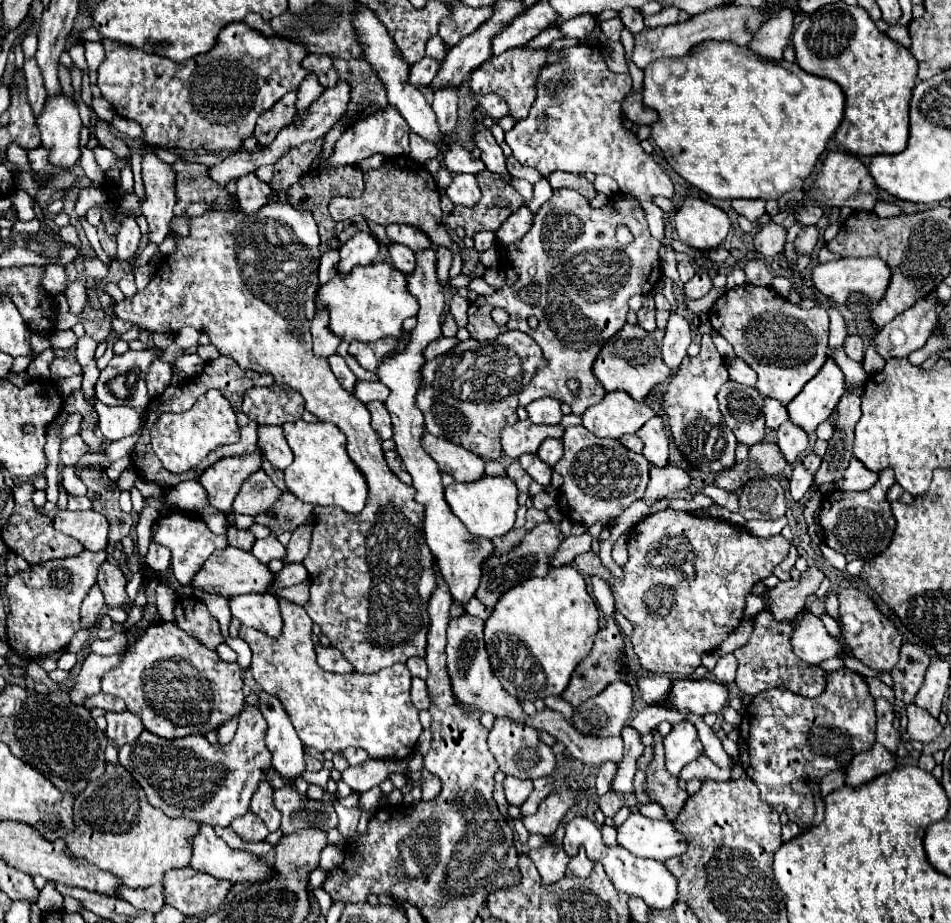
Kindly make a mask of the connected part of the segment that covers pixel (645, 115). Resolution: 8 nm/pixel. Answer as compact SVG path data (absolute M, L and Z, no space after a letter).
M641 90L637 94L629 94L623 100L623 114L637 126L651 126L651 122L657 120L657 112L643 106Z

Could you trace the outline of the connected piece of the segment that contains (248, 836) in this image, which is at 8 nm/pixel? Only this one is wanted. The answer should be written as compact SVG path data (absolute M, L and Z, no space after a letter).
M247 812L245 816L237 818L231 822L233 830L243 838L243 840L251 840L251 842L259 842L259 840L265 840L269 830L267 826L263 824L263 820L259 816L255 816L253 812Z

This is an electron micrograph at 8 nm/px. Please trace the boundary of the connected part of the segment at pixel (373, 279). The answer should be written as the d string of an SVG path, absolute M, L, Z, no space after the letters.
M373 262L369 266L355 266L351 270L351 274L345 278L335 276L329 284L319 288L317 308L323 308L323 306L327 306L331 310L331 314L329 314L331 330L345 342L351 342L351 340L375 342L379 338L401 338L403 336L403 320L417 316L417 310L419 310L419 302L407 290L405 276L387 262Z

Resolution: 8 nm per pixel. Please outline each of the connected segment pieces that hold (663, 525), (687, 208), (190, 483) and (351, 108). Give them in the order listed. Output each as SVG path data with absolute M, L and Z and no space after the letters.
M665 510L665 512L657 512L657 514L651 514L647 518L643 518L641 522L637 522L631 532L629 532L629 560L627 564L623 564L623 578L615 578L603 564L601 564L601 558L589 550L585 554L579 554L575 560L573 560L573 566L579 568L579 572L587 574L587 576L597 576L601 580L605 580L613 592L613 598L615 598L615 612L617 614L623 614L631 624L633 624L633 634L631 634L631 644L633 644L633 650L635 654L639 656L639 662L641 666L647 670L647 672L653 672L653 674L669 674L669 676L691 676L699 666L701 666L701 656L705 652L713 652L719 648L719 644L729 636L731 630L737 628L737 624L741 622L741 618L745 616L745 598L747 594L751 592L751 586L759 580L765 580L767 576L773 574L773 568L777 564L781 564L785 558L787 558L787 552L791 548L791 542L781 536L781 534L775 534L771 538L759 538L759 536L753 536L749 534L745 528L737 526L737 524L731 524L727 520L719 520L719 518L711 518L711 516L697 516L697 514L691 514L691 512L683 512L683 510Z
M687 198L675 214L675 226L681 242L711 250L727 238L731 220L721 208L699 198Z
M183 480L165 492L165 502L171 508L177 508L177 510L191 514L193 510L207 508L207 494L197 484L197 480Z
M335 60L335 70L339 80L351 84L351 100L347 104L347 112L341 116L341 120L349 122L349 126L387 108L387 92L383 82L379 82L379 76L367 60Z

